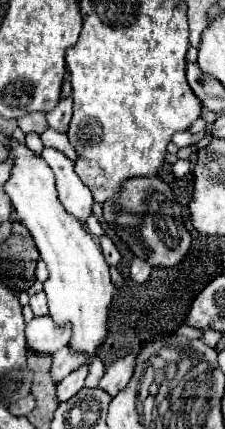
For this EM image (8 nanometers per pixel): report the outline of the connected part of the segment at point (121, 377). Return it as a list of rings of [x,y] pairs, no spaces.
[[[126,355],[126,357],[118,359],[116,363],[112,363],[106,369],[106,373],[104,373],[104,377],[102,377],[98,387],[102,391],[110,393],[110,397],[116,397],[118,391],[122,391],[126,387],[126,383],[130,381],[130,377],[134,373],[134,365],[136,365],[136,357],[134,355]]]

